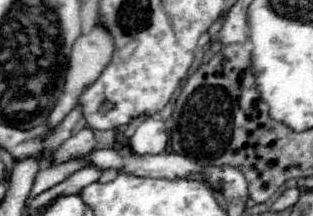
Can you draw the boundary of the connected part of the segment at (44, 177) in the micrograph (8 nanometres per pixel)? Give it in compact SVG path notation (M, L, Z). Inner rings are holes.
M68 160L64 164L56 164L56 166L42 166L34 178L34 184L32 184L32 190L30 190L30 196L38 196L40 192L60 184L62 180L66 180L70 174L74 174L76 170L84 168L88 162L84 160Z

